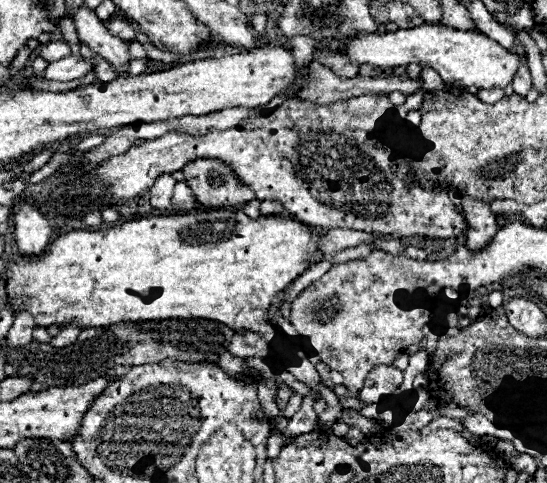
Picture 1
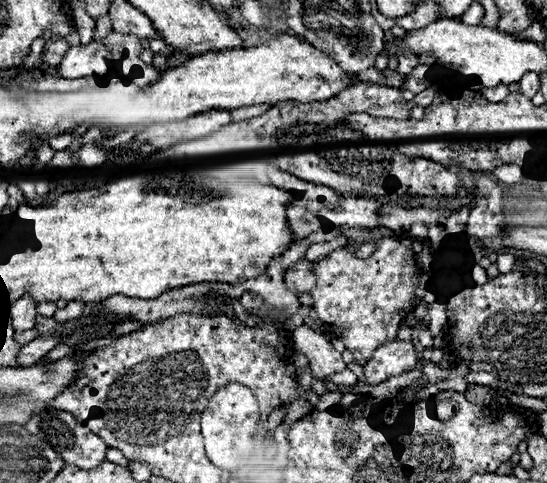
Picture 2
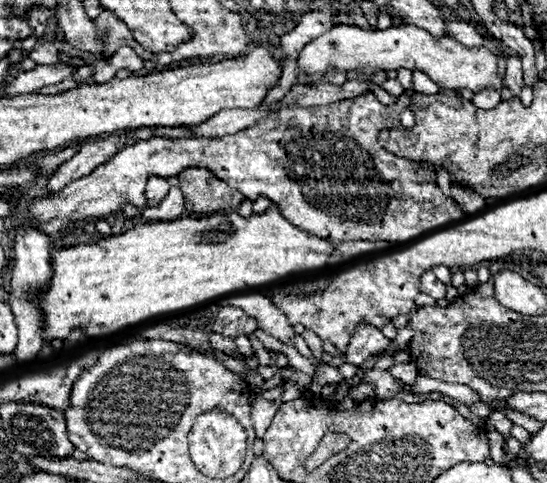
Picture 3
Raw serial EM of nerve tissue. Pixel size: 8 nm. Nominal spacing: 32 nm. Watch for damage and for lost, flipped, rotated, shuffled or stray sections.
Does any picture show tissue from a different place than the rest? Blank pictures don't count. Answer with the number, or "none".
none

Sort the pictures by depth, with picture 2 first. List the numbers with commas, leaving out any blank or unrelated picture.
2, 1, 3

